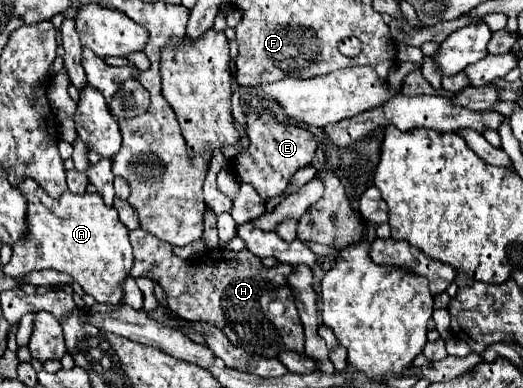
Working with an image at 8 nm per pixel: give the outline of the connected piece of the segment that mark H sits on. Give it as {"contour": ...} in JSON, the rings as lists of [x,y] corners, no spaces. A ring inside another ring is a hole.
{"contour":[[[136,229],[130,231],[130,243],[134,249],[134,267],[130,271],[132,277],[148,277],[156,283],[160,283],[164,287],[164,291],[168,293],[168,305],[170,309],[186,319],[186,321],[204,321],[204,323],[212,323],[214,327],[218,327],[236,347],[242,347],[250,353],[258,353],[262,357],[276,357],[276,353],[292,349],[296,353],[304,353],[304,329],[302,329],[302,321],[298,317],[296,305],[294,305],[294,297],[290,287],[286,287],[286,277],[290,275],[292,267],[290,265],[278,265],[278,267],[262,267],[260,259],[256,255],[250,255],[250,251],[242,249],[242,251],[228,251],[224,247],[218,249],[208,249],[204,251],[200,257],[196,259],[180,259],[172,253],[172,245],[154,237],[152,233],[144,231],[144,229]],[[272,301],[280,301],[286,311],[284,315],[272,315],[268,305]]]}

